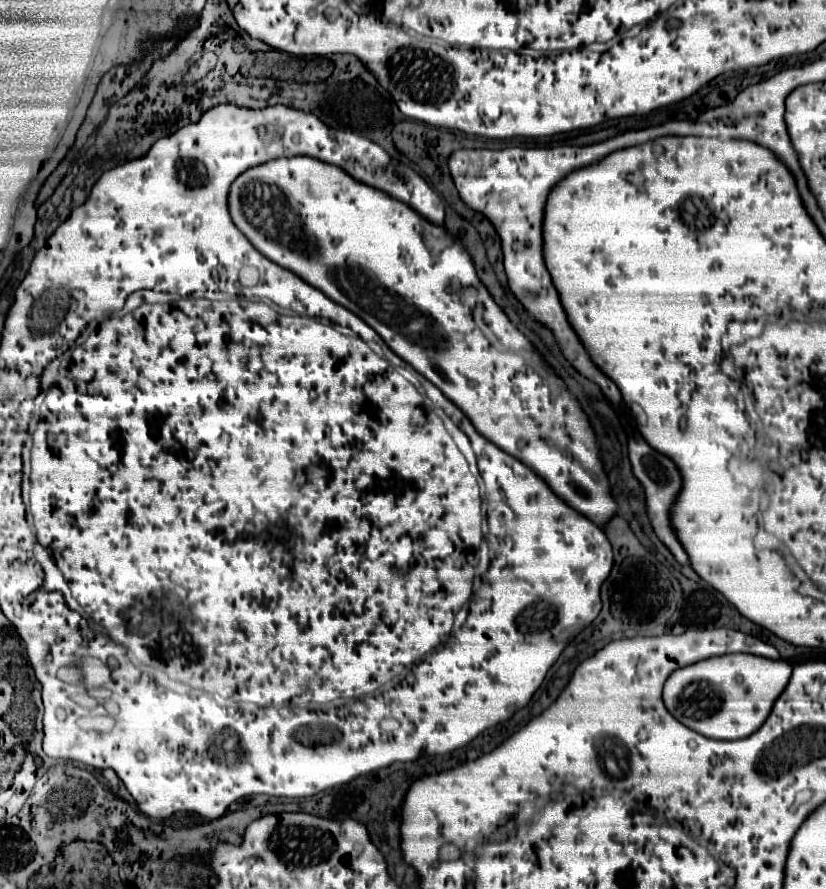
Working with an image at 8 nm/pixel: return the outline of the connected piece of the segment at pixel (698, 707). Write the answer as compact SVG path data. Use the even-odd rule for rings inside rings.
M726 654L700 660L686 668L676 670L664 684L664 704L668 712L684 726L714 740L742 740L754 734L768 718L774 700L786 688L793 666L787 660L770 660L754 654Z

